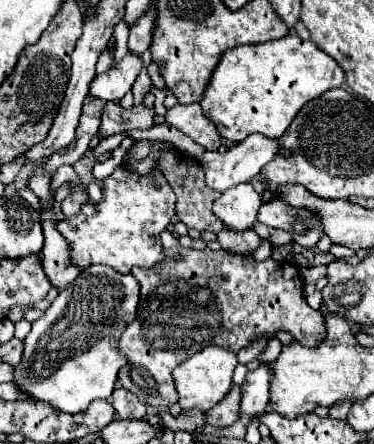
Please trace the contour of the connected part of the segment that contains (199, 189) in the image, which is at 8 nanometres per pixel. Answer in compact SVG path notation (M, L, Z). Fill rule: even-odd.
M165 151L165 153L151 153L147 159L137 161L137 159L127 159L125 165L129 165L129 169L133 169L135 173L145 175L147 171L153 171L153 165L167 177L167 181L171 183L173 191L176 195L175 213L179 217L181 223L187 225L187 229L195 229L195 231L213 231L219 233L223 231L221 221L217 221L217 217L213 217L211 205L213 201L221 195L215 189L209 189L205 183L205 174L203 167L199 165L199 161L185 157L183 153L175 153L175 151Z

